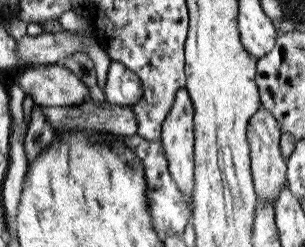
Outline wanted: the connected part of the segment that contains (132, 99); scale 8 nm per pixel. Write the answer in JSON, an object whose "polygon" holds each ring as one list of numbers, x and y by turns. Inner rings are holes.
{"polygon":[[111,61,103,92,110,103,131,106,140,100,143,90,132,70,118,61]]}

